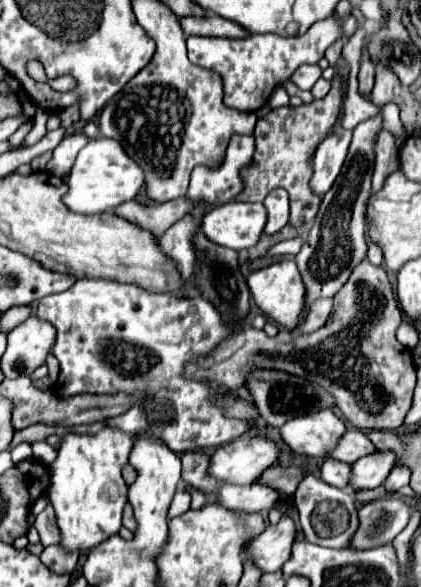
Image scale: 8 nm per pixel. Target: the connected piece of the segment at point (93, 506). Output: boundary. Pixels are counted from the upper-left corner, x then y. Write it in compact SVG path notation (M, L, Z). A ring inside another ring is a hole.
M105 425L97 435L67 435L59 455L49 467L47 495L57 515L61 531L61 549L65 553L85 553L119 533L123 507L127 503L127 485L121 469L133 447L133 437Z

